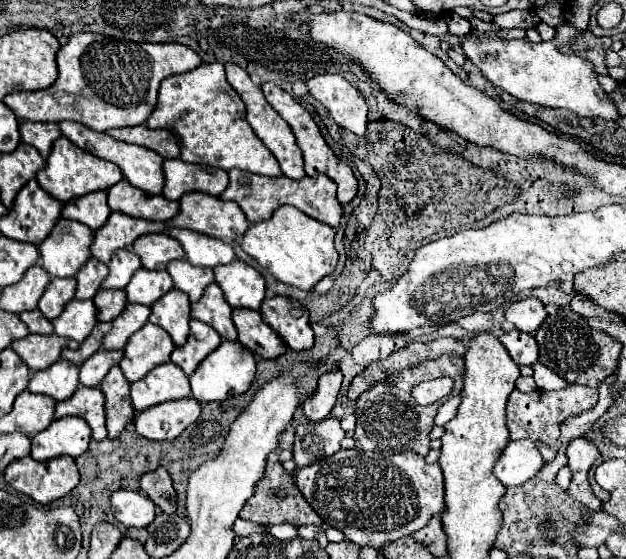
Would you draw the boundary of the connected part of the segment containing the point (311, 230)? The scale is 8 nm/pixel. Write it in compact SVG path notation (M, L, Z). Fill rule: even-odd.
M280 206L272 218L256 222L248 228L242 238L242 250L256 258L258 264L266 268L276 280L310 292L324 276L330 276L336 268L338 252L334 248L334 234L334 228L308 218L308 214L300 212L298 208Z

